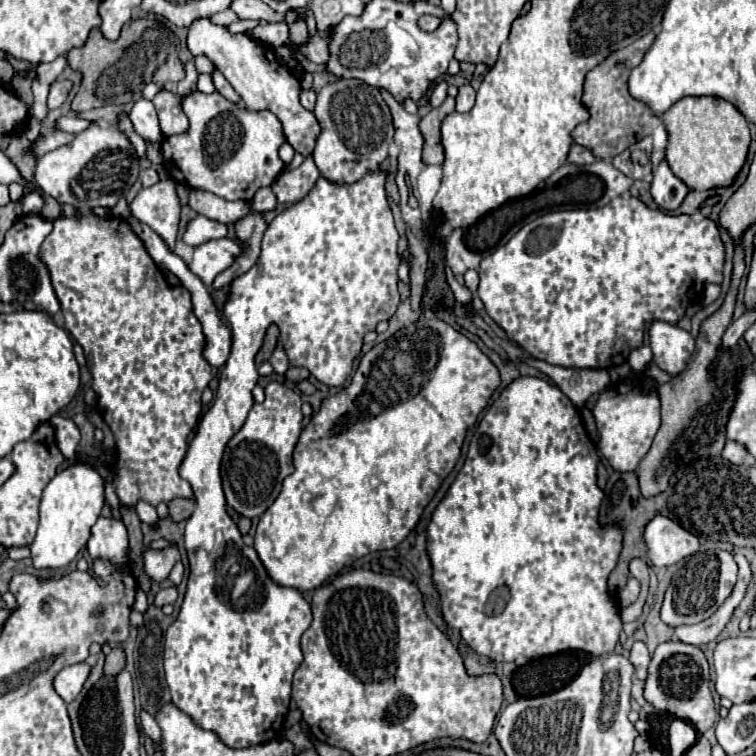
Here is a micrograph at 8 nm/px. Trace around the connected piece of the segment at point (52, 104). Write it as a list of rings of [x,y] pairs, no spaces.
[[[57,80],[57,82],[51,86],[51,90],[49,90],[49,98],[47,98],[49,110],[59,108],[59,106],[65,102],[69,90],[71,90],[71,82],[69,82],[69,80]]]

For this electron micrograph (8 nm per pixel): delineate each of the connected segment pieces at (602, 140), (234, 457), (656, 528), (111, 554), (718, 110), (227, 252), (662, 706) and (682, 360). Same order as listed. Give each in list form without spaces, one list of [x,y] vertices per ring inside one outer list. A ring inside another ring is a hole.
[[[655,32],[645,34],[643,38],[635,40],[633,44],[607,56],[585,78],[583,104],[589,108],[591,118],[587,122],[583,122],[581,126],[577,126],[571,136],[577,144],[593,150],[593,154],[597,158],[609,158],[609,156],[623,152],[631,144],[649,136],[661,124],[661,118],[653,116],[651,108],[645,108],[645,104],[641,104],[641,100],[633,100],[633,96],[629,96],[629,86],[627,86],[629,72],[641,62],[641,56],[651,48],[653,40],[655,40]]]
[[[269,382],[265,386],[265,402],[249,410],[243,428],[229,440],[223,454],[221,478],[229,506],[247,518],[265,514],[269,504],[279,496],[285,476],[293,472],[293,452],[301,430],[303,414],[299,392],[281,382]]]
[[[655,516],[645,528],[647,556],[653,566],[671,566],[699,550],[699,540],[677,522]]]
[[[99,516],[97,524],[91,528],[91,538],[87,542],[87,550],[91,558],[109,558],[113,564],[125,564],[129,558],[125,556],[127,548],[127,530],[121,520]]]
[[[681,98],[663,114],[669,132],[667,162],[691,190],[727,186],[743,168],[749,152],[749,126],[745,116],[721,98]]]
[[[231,238],[209,240],[195,248],[193,262],[189,268],[193,274],[197,274],[203,280],[205,286],[211,286],[213,278],[225,268],[229,268],[239,254],[241,254],[241,246]]]
[[[669,640],[659,644],[651,658],[643,696],[653,708],[671,712],[673,716],[689,722],[699,734],[705,734],[719,716],[709,690],[709,680],[709,662],[701,648],[693,644],[681,644],[681,640]]]
[[[661,320],[651,324],[649,342],[653,350],[653,362],[673,376],[685,368],[695,350],[695,340],[687,330]]]

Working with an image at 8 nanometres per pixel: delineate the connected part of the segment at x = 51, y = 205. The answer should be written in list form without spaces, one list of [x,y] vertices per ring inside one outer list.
[[[47,196],[47,198],[45,198],[45,208],[41,210],[41,216],[45,216],[45,220],[53,222],[53,220],[59,218],[59,214],[61,214],[61,210],[59,210],[59,202],[53,200],[51,196]]]

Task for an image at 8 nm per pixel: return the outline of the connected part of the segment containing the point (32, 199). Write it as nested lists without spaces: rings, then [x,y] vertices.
[[[35,192],[26,195],[22,206],[24,214],[39,214],[41,208],[43,208],[43,200]]]

